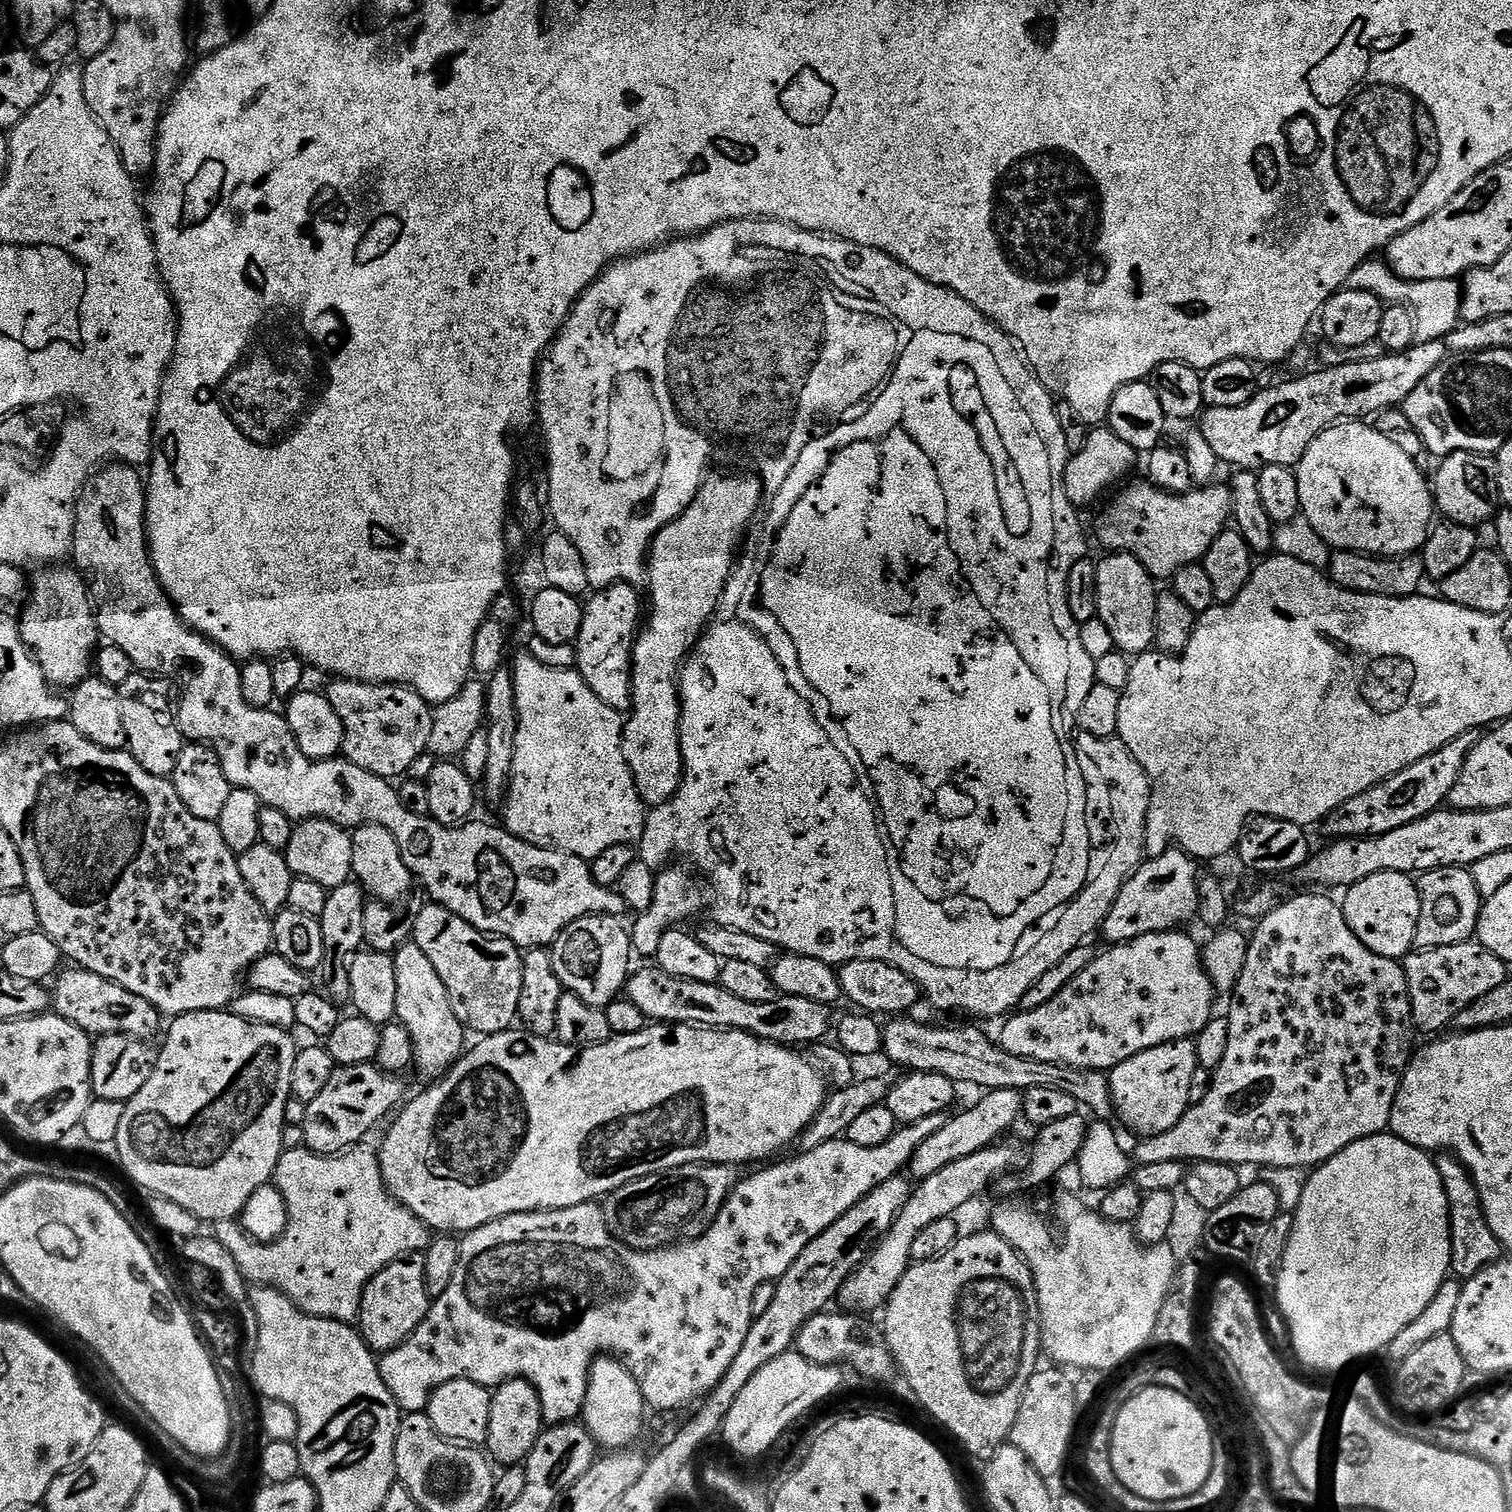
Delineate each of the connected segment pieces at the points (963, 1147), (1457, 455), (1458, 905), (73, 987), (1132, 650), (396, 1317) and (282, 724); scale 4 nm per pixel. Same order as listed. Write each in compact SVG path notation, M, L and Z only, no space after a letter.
M991 1090L969 1112L949 1115L946 1126L926 1138L914 1156L910 1165L910 1172L917 1181L930 1178L930 1174L938 1174L942 1166L950 1166L950 1162L958 1162L958 1158L966 1158L966 1154L974 1154L983 1148L990 1148L1001 1139L1003 1132L1008 1132L1019 1121L1024 1107L1024 1097L1014 1090Z
M1452 452L1440 461L1440 468L1434 473L1434 504L1439 515L1446 520L1453 520L1462 526L1479 529L1497 515L1501 507L1498 494L1498 466L1491 455L1482 452Z
M1439 868L1419 877L1420 917L1415 947L1420 950L1467 944L1475 937L1482 897L1467 868Z
M75 966L66 968L54 980L56 983L56 992L54 988L55 1015L66 1018L93 1038L109 1036L111 1032L117 1032L123 1036L151 1041L152 1036L161 1035L160 1011L154 1006L150 1006L150 1002L146 1002L146 998L138 998L138 994L130 994L130 990L126 990L98 974L87 972L84 968Z
M1112 552L1096 565L1098 574L1098 602L1096 614L1106 622L1117 649L1135 658L1155 645L1154 610L1158 595L1157 581L1148 573L1146 566L1125 552Z
M405 1258L378 1272L362 1294L358 1331L369 1348L377 1354L392 1352L416 1333L416 1327L426 1318L430 1307L425 1261Z
M109 463L92 473L76 502L76 521L72 539L71 559L74 567L88 582L88 594L96 610L96 625L101 637L109 645L117 647L132 660L141 673L155 674L160 678L172 678L175 672L188 675L188 693L184 696L184 712L179 717L180 732L185 741L207 742L218 754L222 770L233 788L250 790L258 794L261 805L282 810L292 821L329 820L340 828L355 830L363 824L386 826L402 850L402 862L412 871L413 877L429 892L435 903L458 914L470 926L492 936L506 938L517 948L548 948L574 922L583 916L619 916L626 912L619 891L598 886L589 861L569 852L553 848L539 848L511 836L503 827L492 824L465 822L459 826L439 824L431 816L410 814L402 806L399 791L380 776L354 766L347 758L311 760L302 754L287 719L276 710L255 708L242 698L241 665L228 653L195 632L172 605L172 599L164 593L160 579L150 559L148 543L148 494L146 480L139 476L131 464Z

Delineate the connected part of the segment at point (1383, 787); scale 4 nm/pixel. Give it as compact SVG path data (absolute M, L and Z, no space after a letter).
M1479 731L1467 732L1442 746L1434 754L1414 762L1414 766L1406 766L1398 774L1375 784L1370 790L1362 790L1362 794L1350 798L1350 802L1342 802L1336 812L1331 812L1324 821L1322 829L1328 838L1341 840L1359 840L1366 836L1390 834L1390 830L1398 830L1398 826L1406 826L1426 814L1437 811L1447 801L1450 790L1458 782L1458 774L1462 774L1462 766L1480 741Z

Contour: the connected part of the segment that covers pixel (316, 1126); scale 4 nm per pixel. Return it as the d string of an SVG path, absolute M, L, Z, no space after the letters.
M372 1062L338 1066L322 1094L307 1104L303 1143L320 1156L334 1156L355 1147L392 1107L395 1109L405 1099L404 1084L400 1080L403 1079L399 1075L384 1072Z

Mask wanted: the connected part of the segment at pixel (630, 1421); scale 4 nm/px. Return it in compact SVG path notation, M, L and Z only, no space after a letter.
M607 1354L599 1357L588 1373L588 1393L582 1423L597 1445L604 1450L628 1450L644 1428L646 1405L640 1384L623 1359Z

